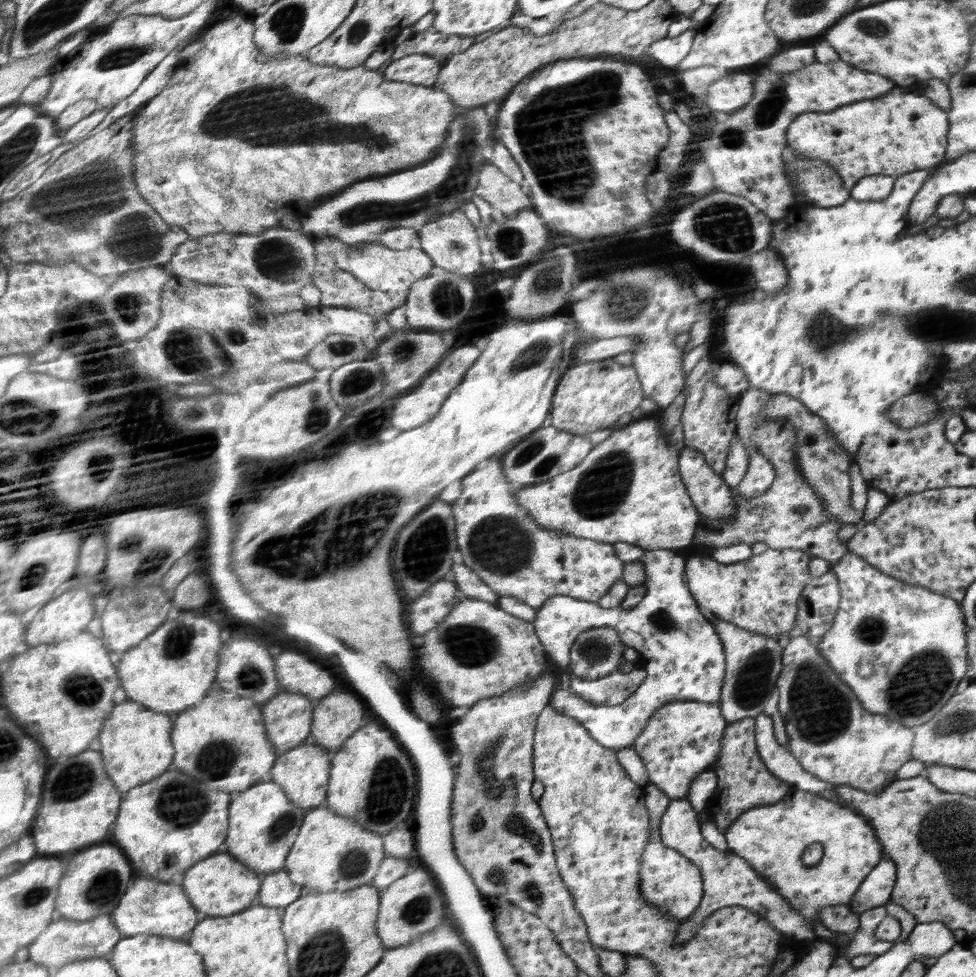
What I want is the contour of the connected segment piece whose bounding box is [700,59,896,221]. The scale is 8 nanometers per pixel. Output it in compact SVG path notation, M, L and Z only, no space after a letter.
M846 61L814 62L793 72L770 72L758 76L751 102L740 111L729 113L726 122L712 128L708 140L702 142L702 154L714 176L718 191L748 199L768 218L778 221L787 216L797 197L786 172L787 132L791 123L808 112L830 112L862 100L886 95L896 87L888 77L855 68Z

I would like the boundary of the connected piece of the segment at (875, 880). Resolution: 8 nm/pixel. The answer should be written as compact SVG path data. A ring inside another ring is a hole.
M883 857L875 870L864 879L854 902L848 904L850 910L860 914L874 907L886 906L895 882L896 863L890 857Z

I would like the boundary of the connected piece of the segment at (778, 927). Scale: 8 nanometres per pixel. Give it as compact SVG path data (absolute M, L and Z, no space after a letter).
M672 799L660 824L663 843L668 848L676 849L693 861L702 876L702 890L704 896L700 900L696 912L676 927L678 943L683 944L696 937L697 929L703 924L712 913L724 907L743 906L751 909L753 913L758 913L772 928L786 938L796 938L798 942L804 940L812 941L815 939L815 933L808 928L805 917L802 912L796 912L794 908L779 893L774 891L770 884L759 876L759 873L751 867L751 864L744 860L744 857L736 855L732 850L717 849L714 847L702 833L702 826L698 822L698 812L694 806L688 802L688 799Z

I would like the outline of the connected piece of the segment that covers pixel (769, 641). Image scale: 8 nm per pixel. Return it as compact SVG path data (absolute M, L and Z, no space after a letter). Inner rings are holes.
M712 619L711 622L726 653L726 672L724 672L724 684L722 684L719 700L722 714L729 724L748 718L754 719L763 714L766 698L778 685L779 674L783 670L779 639L762 636L758 632L748 632L744 628L738 628L719 619Z

